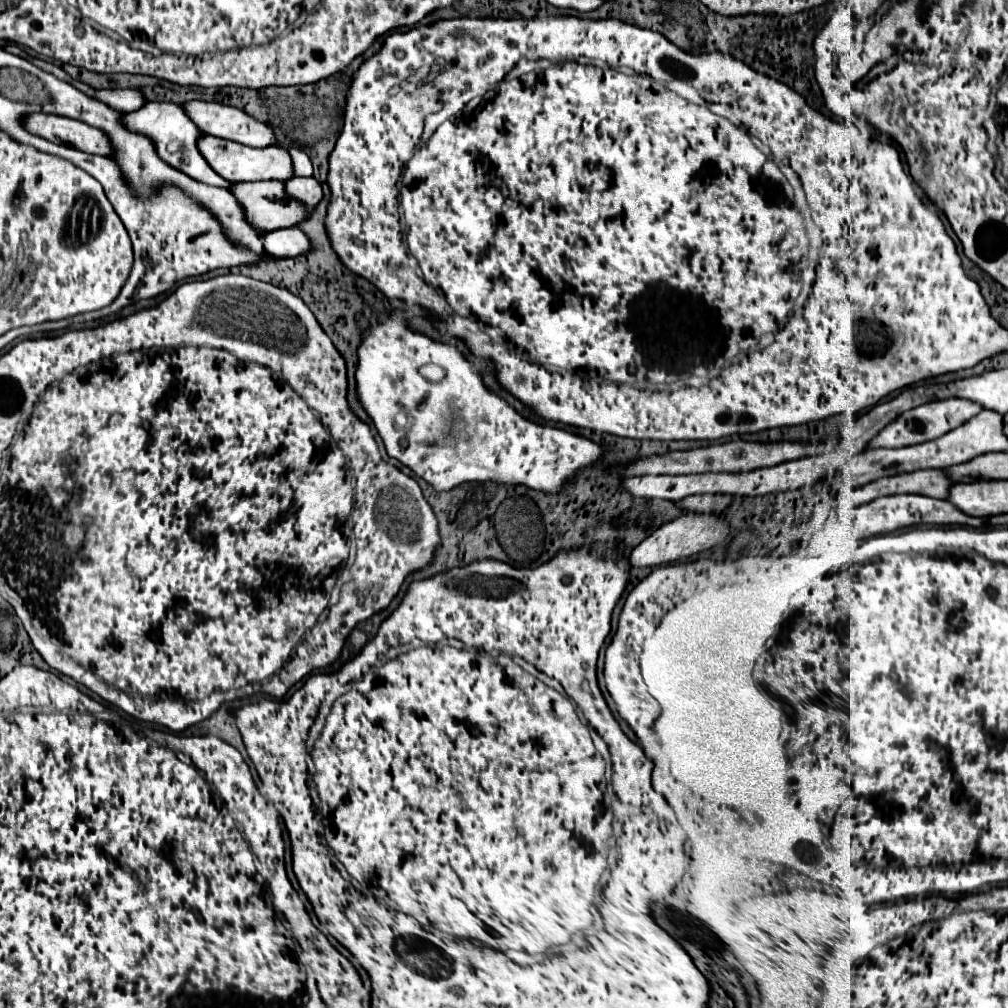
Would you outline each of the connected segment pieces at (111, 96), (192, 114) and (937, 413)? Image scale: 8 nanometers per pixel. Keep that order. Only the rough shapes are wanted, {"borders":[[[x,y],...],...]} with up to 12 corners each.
{"borders":[[[87,90],[123,112],[145,104],[139,90]],[[215,102],[183,104],[189,118],[217,138],[275,146],[267,124]],[[949,398],[903,412],[869,448],[929,442],[983,410]]]}

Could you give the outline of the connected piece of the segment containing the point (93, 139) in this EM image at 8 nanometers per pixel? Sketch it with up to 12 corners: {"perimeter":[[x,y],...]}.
{"perimeter":[[31,114],[25,128],[87,154],[113,154],[109,136],[79,120]]}

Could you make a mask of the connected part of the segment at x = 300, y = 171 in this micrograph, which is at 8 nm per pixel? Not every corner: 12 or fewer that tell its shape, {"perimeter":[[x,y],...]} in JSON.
{"perimeter":[[289,148],[294,176],[313,175],[311,160],[303,150]]}

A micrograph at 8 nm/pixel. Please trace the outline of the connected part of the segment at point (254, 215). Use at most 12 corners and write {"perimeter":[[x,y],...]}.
{"perimeter":[[285,184],[231,186],[249,222],[281,230],[305,222],[313,208],[295,202]]}

